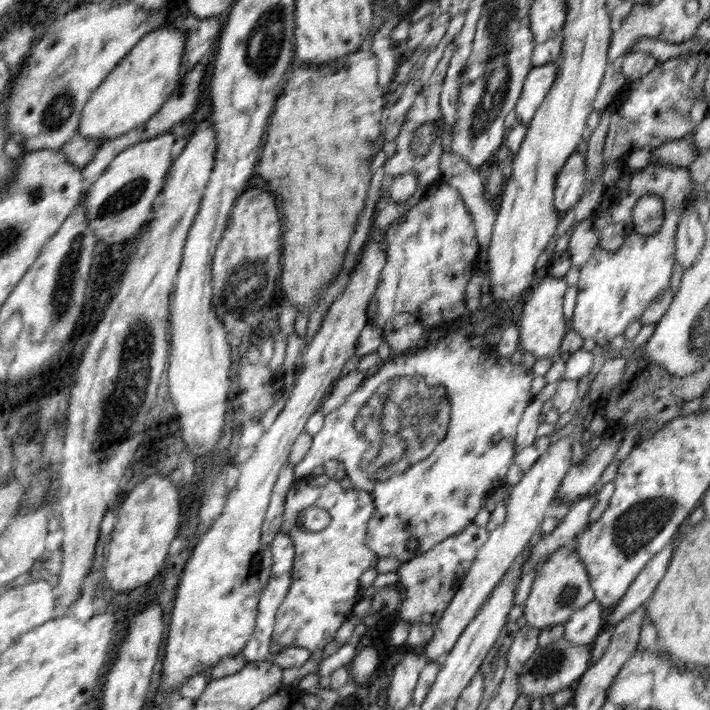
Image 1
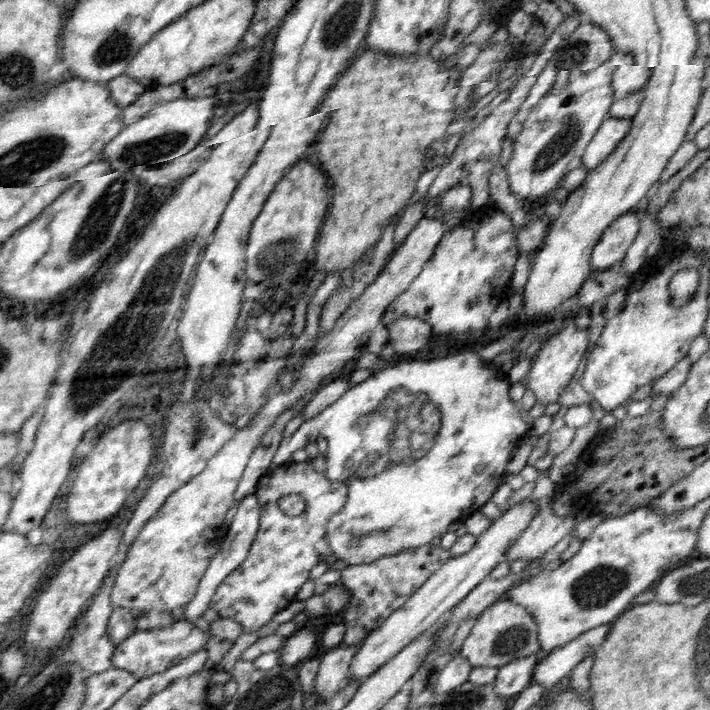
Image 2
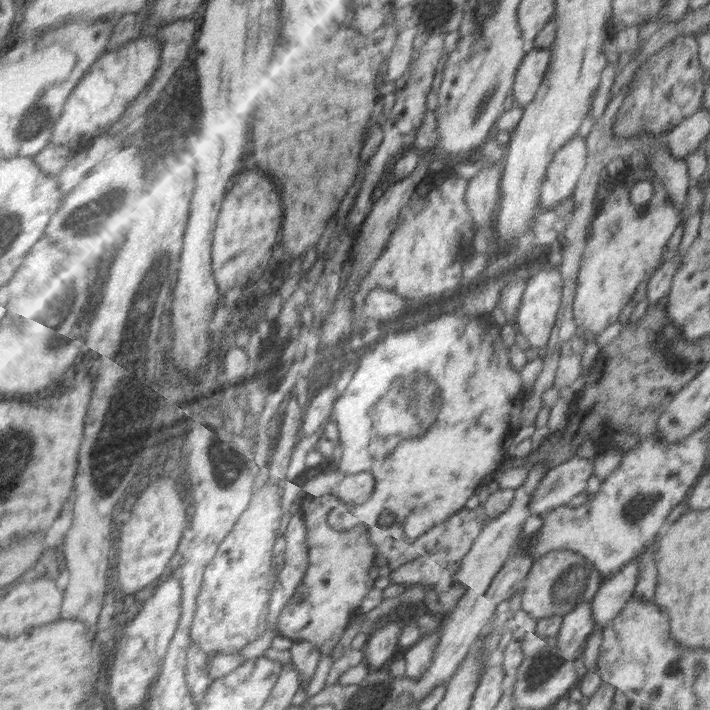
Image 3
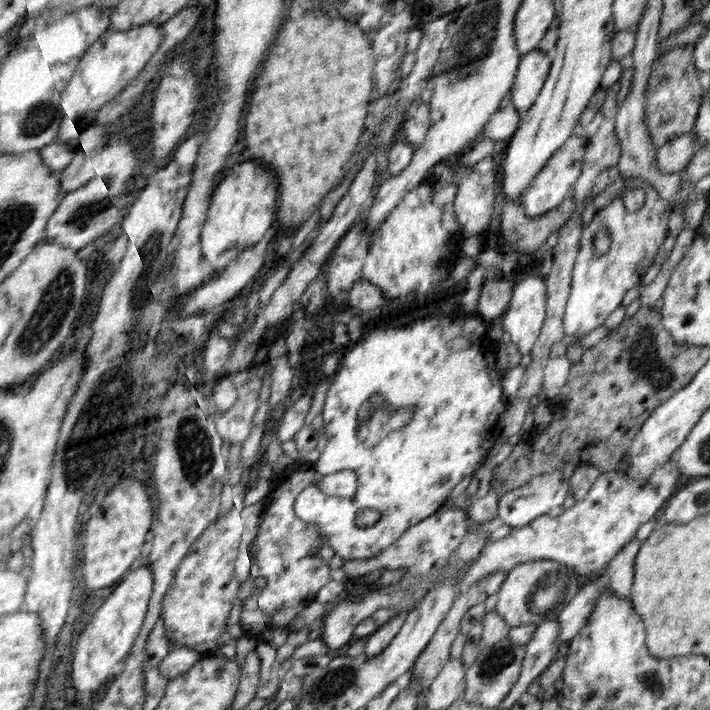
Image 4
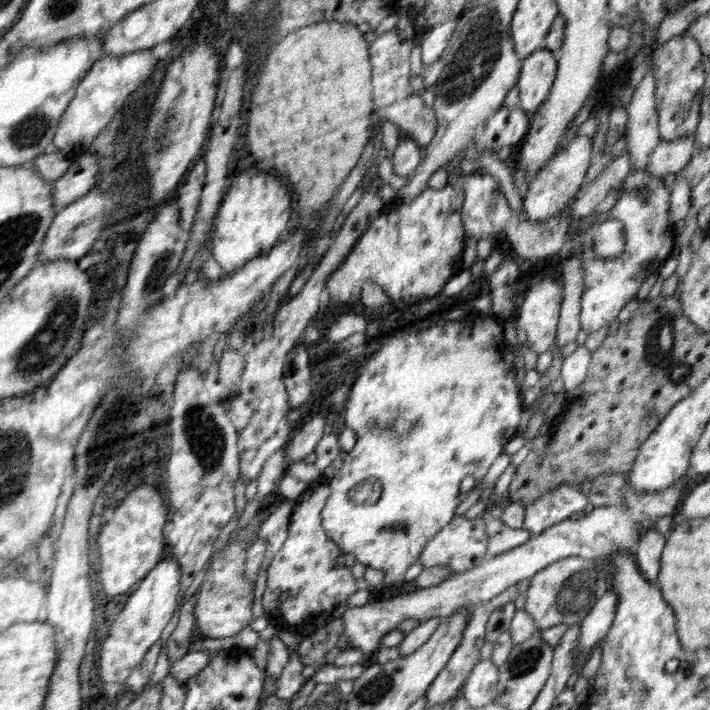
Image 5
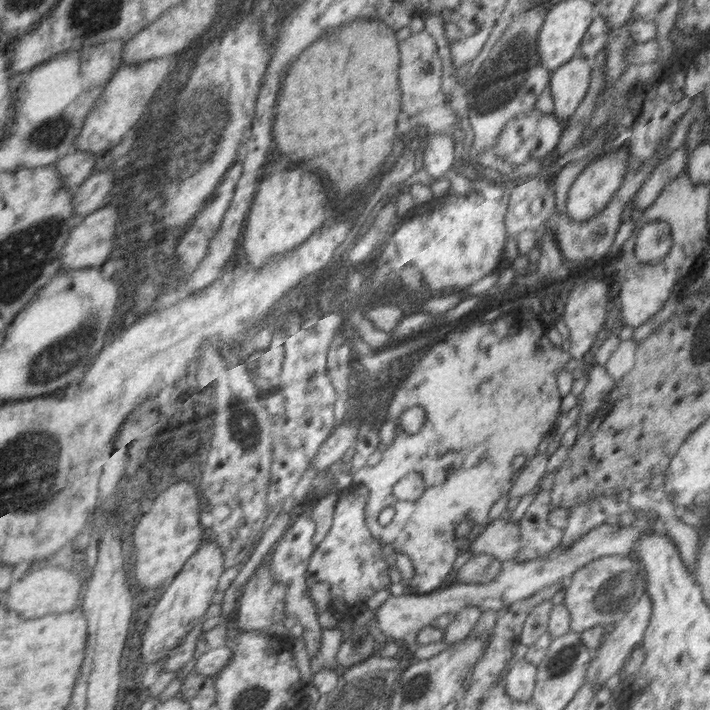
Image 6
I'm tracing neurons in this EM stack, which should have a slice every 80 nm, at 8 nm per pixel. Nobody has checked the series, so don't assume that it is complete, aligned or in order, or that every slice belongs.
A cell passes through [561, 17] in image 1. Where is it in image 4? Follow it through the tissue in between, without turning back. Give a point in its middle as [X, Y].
[537, 14]

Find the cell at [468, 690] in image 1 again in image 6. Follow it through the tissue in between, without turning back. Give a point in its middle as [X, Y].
[520, 681]

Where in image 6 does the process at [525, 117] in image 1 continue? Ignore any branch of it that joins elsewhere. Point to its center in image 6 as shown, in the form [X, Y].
[568, 84]

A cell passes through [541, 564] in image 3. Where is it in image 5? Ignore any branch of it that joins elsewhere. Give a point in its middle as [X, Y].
[540, 599]

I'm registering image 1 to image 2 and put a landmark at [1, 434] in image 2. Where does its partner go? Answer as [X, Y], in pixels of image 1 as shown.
[25, 525]

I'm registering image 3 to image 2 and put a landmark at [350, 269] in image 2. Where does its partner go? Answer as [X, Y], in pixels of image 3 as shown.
[317, 267]

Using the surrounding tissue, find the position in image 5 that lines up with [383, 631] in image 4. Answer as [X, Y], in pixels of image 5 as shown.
[413, 639]

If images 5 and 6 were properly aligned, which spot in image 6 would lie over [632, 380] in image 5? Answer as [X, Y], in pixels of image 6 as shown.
[674, 383]

